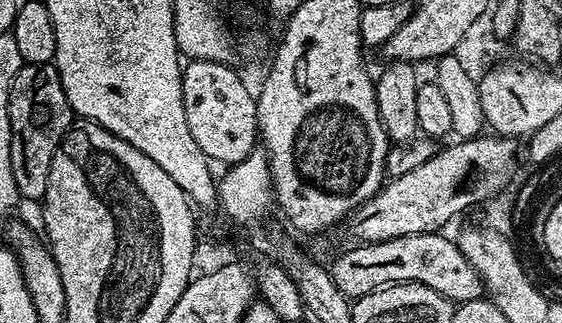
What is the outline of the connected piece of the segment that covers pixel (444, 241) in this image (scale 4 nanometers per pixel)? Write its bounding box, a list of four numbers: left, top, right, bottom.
[331,231,483,303]

